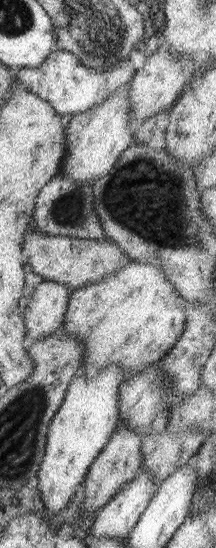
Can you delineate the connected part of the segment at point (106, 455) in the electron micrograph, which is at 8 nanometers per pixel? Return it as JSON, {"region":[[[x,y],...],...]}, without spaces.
{"region":[[[119,420],[109,443],[88,468],[84,484],[85,496],[82,501],[85,510],[97,513],[112,500],[116,493],[120,492],[120,488],[124,488],[124,485],[138,474],[138,470],[144,464],[142,441],[143,435],[134,433],[132,428],[128,428],[124,422]]]}

